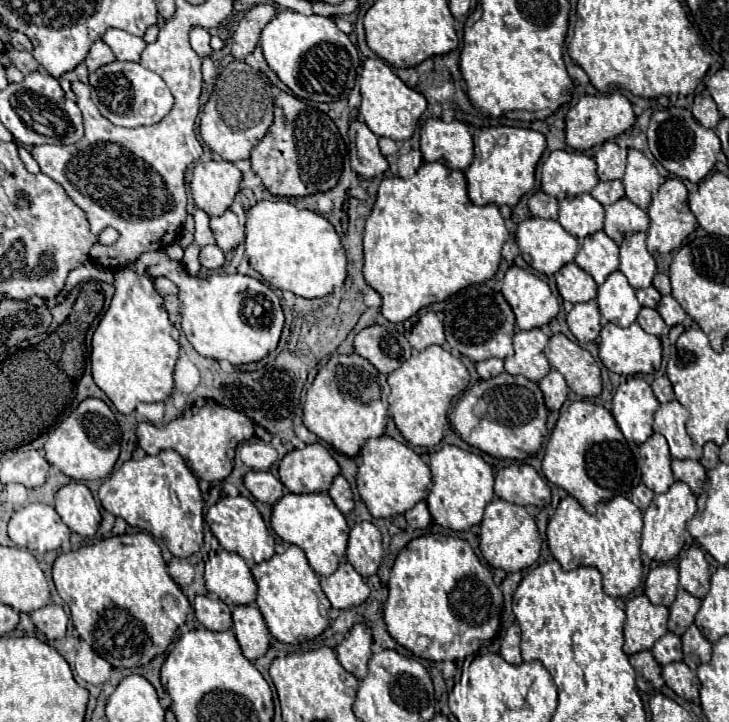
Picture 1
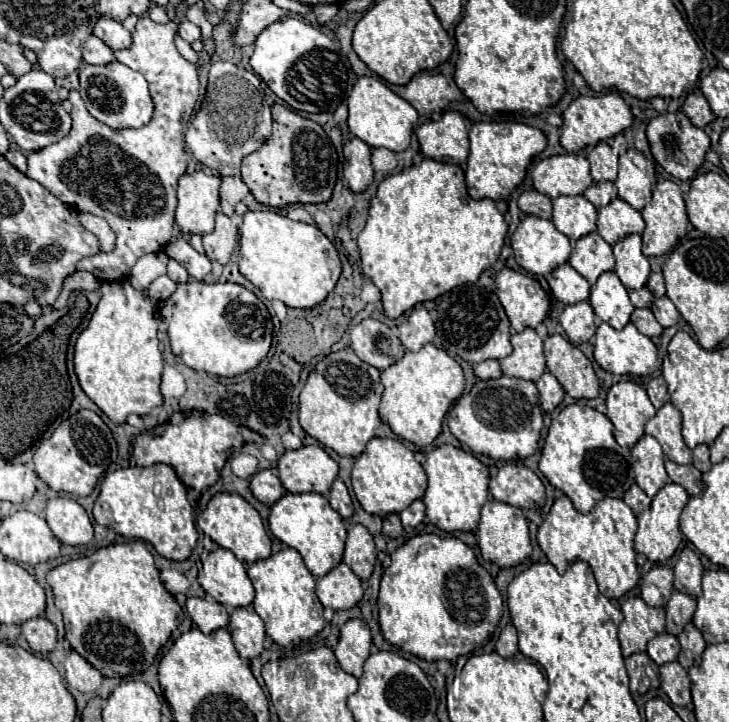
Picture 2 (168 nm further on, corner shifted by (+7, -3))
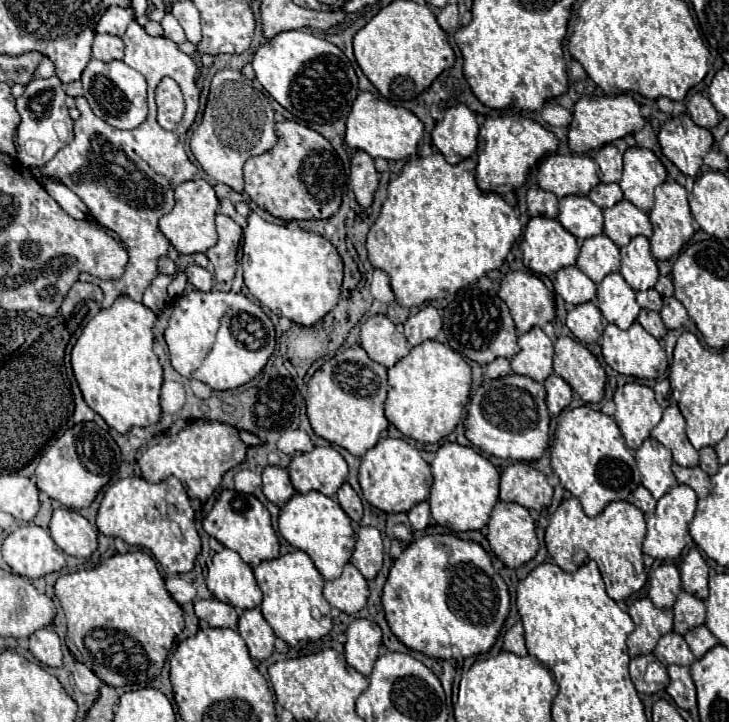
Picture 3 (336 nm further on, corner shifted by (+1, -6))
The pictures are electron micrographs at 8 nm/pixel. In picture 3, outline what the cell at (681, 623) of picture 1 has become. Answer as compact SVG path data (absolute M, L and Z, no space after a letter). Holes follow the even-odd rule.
M685 591L679 593L679 597L673 605L673 611L675 611L673 631L679 635L685 635L691 627L703 625L703 621L705 621L705 603Z

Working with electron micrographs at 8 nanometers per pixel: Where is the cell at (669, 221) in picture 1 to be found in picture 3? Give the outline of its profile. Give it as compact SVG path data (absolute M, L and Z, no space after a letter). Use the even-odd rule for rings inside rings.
M667 179L663 185L659 185L655 189L655 205L649 211L649 219L651 219L651 225L653 225L653 235L649 237L653 257L655 259L669 259L669 257L677 255L695 233L693 223L691 223L693 217L691 217L691 211L689 211L685 187L681 187L673 179Z

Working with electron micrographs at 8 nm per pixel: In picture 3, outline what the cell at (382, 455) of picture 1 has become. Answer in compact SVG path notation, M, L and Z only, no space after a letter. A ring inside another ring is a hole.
M381 439L373 449L365 453L359 467L359 485L363 491L363 497L385 513L405 513L417 503L425 501L431 491L431 469L419 455L415 447L411 447L403 439Z

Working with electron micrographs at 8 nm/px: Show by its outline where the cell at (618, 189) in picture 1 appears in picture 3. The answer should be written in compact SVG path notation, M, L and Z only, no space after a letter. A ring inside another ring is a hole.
M599 183L597 187L591 189L589 199L595 205L599 205L601 209L607 209L607 207L613 207L615 203L619 203L623 199L623 191L617 183Z

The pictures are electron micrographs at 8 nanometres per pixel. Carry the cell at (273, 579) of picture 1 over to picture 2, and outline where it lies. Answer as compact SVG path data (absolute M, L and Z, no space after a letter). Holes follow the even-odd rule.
M283 548L265 560L257 560L247 568L247 574L255 588L253 608L263 618L267 636L279 646L293 646L301 640L309 640L325 626L323 606L315 596L315 578L307 570L301 554L293 548Z

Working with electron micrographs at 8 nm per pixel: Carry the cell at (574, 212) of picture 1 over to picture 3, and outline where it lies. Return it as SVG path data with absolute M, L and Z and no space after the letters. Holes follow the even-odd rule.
M563 197L559 201L559 223L583 241L603 233L603 209L589 197Z

